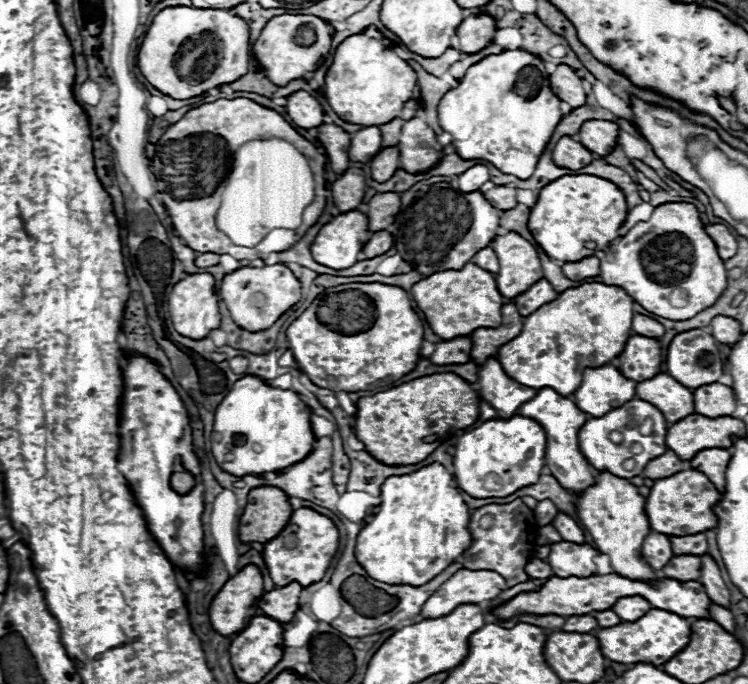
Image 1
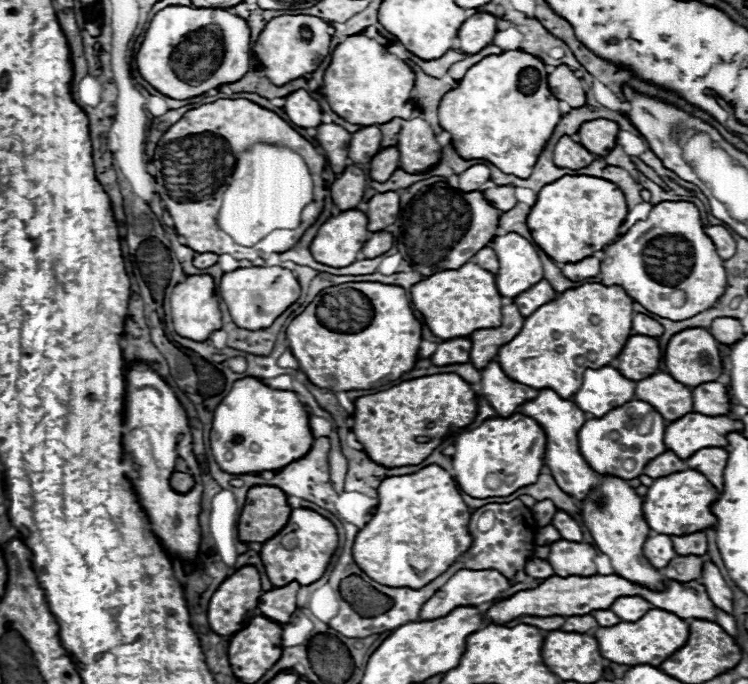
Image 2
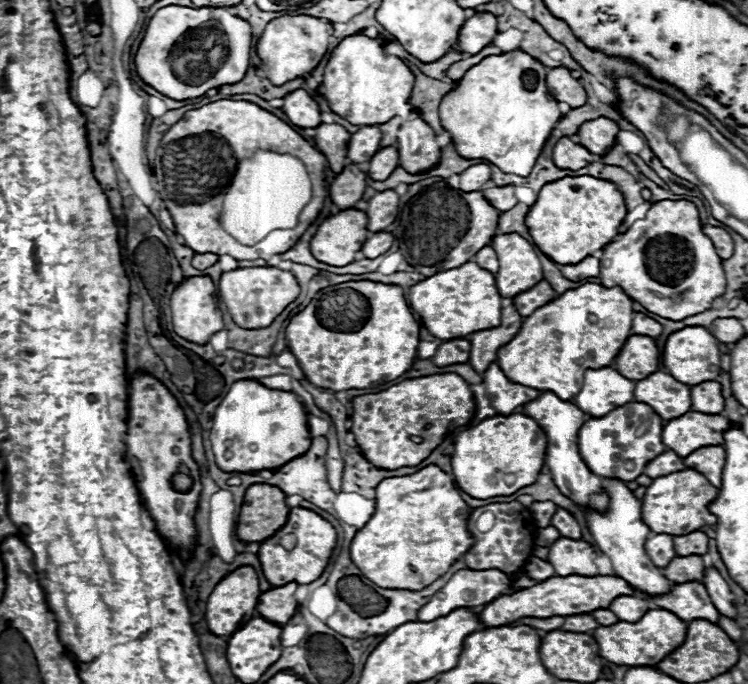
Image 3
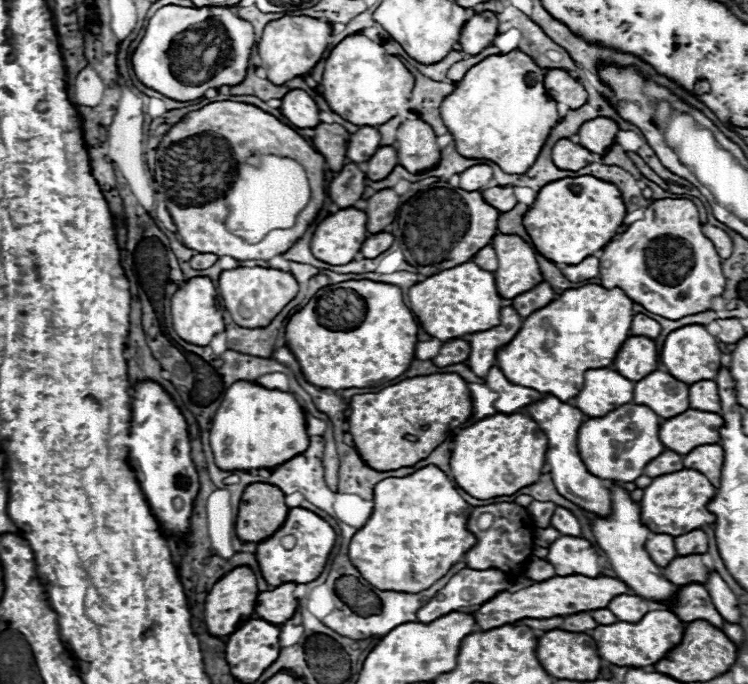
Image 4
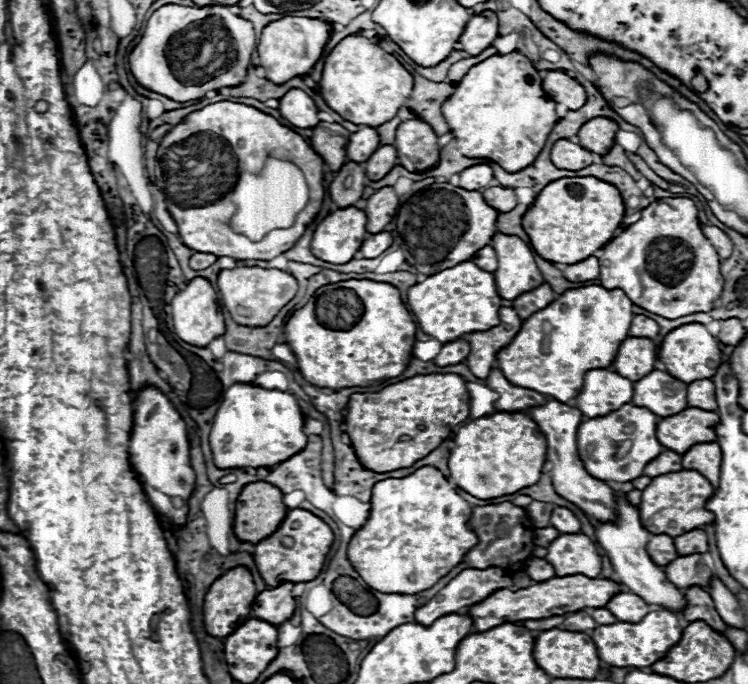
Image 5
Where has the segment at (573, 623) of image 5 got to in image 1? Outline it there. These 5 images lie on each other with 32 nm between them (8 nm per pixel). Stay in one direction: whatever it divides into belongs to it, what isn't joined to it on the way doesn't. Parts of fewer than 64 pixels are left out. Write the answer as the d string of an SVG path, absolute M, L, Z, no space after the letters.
M568 616L566 618L566 624L562 626L562 630L564 632L580 632L580 634L584 634L584 632L592 632L592 630L596 630L598 628L598 622L596 622L596 618L592 618L592 616Z

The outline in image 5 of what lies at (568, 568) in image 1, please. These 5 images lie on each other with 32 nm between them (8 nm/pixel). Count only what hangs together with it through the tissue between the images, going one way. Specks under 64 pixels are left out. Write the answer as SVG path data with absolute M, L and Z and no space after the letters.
M562 534L550 546L546 560L552 562L556 576L572 576L584 574L588 578L596 578L602 572L600 556L596 546L584 534Z

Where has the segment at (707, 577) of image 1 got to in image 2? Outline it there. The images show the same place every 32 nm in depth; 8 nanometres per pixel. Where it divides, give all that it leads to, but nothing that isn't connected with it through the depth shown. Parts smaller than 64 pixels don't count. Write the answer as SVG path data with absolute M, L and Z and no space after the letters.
M710 560L704 562L700 582L708 590L708 596L712 598L714 606L718 606L724 612L732 614L732 592L726 586L726 582L724 582L724 578L722 578L722 574L720 574L720 570L718 570L718 566L714 562L710 562Z

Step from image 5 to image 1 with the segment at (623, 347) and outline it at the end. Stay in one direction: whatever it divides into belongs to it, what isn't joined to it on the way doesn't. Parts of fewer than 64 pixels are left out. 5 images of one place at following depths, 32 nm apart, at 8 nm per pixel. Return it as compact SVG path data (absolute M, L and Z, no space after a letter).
M632 336L628 338L622 354L616 358L618 370L634 382L650 380L660 372L662 348L656 338Z

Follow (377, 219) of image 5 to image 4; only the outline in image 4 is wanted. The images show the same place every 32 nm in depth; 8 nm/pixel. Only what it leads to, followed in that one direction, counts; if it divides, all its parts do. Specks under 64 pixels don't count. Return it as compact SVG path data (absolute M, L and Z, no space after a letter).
M392 188L380 190L372 198L368 198L368 208L364 210L368 216L368 224L366 224L368 232L376 234L382 232L388 224L392 224L398 214L398 206L400 206L400 198Z

